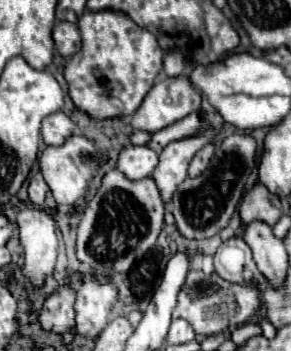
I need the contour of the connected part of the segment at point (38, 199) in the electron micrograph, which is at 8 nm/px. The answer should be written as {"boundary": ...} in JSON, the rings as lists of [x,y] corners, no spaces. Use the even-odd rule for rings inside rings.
{"boundary":[[[36,173],[32,179],[30,179],[30,187],[28,187],[28,197],[34,205],[44,205],[44,199],[46,199],[46,193],[48,193],[48,185],[42,177],[42,173]]]}

